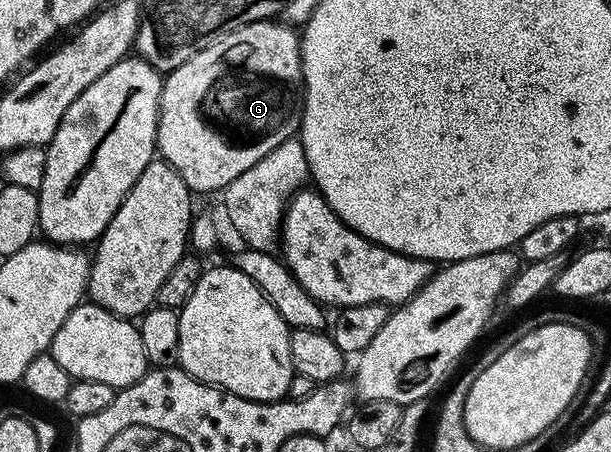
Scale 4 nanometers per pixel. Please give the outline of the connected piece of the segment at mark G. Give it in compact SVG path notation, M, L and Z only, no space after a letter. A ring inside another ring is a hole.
M280 20L251 22L236 30L231 30L229 34L220 35L209 46L202 48L202 52L190 56L190 60L186 60L186 64L167 71L160 88L160 123L156 129L156 148L159 157L170 163L174 172L178 172L178 176L182 176L182 180L186 180L189 190L197 195L208 194L211 190L220 192L232 181L237 180L238 176L246 172L248 168L253 168L254 164L258 164L268 153L274 152L284 141L291 139L300 129L300 116L303 113L304 73L300 59L300 34Z

